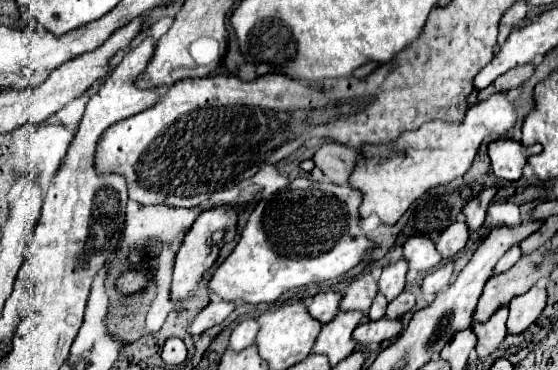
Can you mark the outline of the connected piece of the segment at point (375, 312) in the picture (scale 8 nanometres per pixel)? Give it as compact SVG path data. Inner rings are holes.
M376 295L374 303L372 303L372 307L370 307L370 315L368 315L368 317L370 317L372 321L382 319L384 313L386 313L386 305L388 305L388 301L386 301L382 295Z

